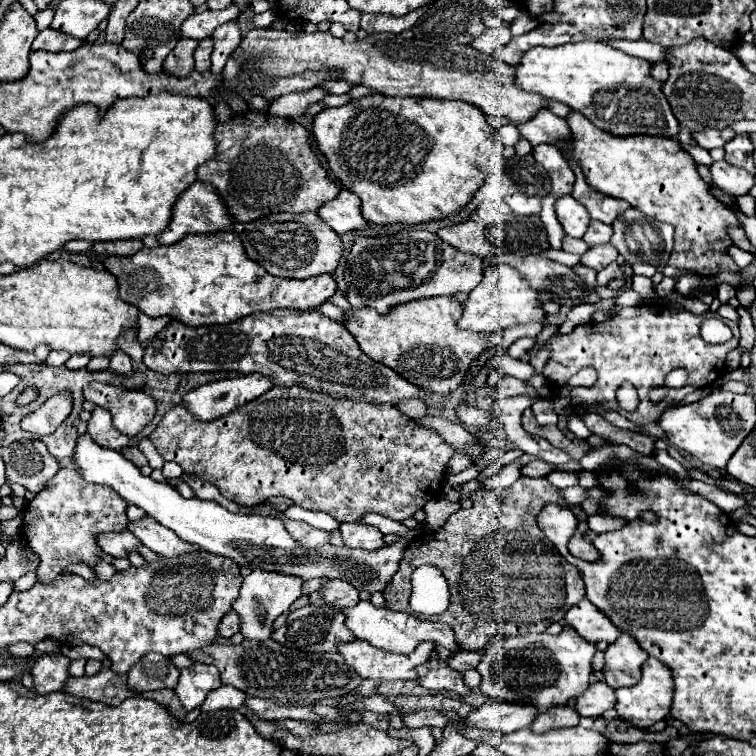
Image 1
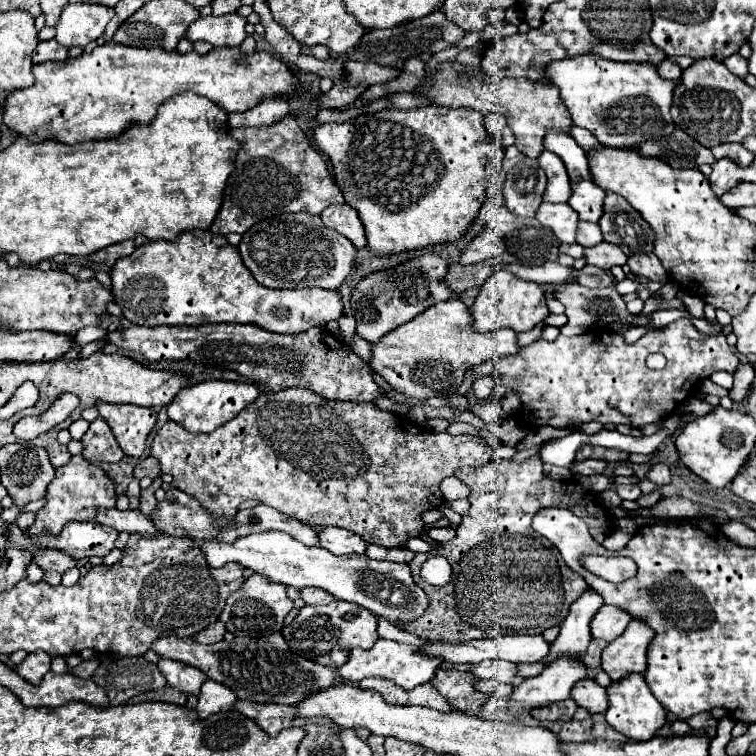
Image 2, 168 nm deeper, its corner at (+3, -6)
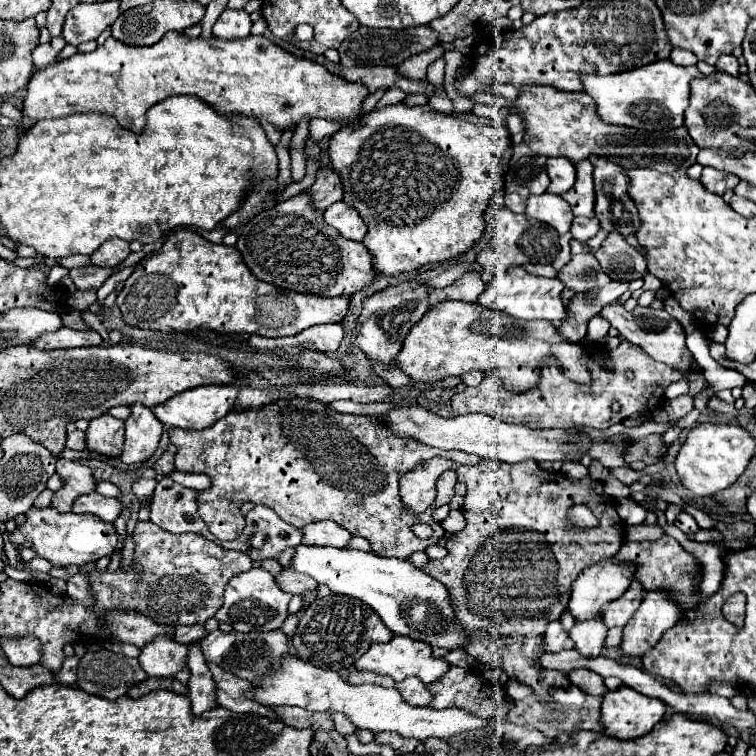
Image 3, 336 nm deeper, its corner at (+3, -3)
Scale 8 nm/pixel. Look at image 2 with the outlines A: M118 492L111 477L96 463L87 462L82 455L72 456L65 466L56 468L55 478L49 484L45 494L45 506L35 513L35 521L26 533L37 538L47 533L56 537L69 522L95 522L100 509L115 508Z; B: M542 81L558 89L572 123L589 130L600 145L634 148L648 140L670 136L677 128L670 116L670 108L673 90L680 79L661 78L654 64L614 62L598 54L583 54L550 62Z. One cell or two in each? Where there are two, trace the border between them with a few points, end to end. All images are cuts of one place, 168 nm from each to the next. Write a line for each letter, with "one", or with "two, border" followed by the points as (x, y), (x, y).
A: one
B: one

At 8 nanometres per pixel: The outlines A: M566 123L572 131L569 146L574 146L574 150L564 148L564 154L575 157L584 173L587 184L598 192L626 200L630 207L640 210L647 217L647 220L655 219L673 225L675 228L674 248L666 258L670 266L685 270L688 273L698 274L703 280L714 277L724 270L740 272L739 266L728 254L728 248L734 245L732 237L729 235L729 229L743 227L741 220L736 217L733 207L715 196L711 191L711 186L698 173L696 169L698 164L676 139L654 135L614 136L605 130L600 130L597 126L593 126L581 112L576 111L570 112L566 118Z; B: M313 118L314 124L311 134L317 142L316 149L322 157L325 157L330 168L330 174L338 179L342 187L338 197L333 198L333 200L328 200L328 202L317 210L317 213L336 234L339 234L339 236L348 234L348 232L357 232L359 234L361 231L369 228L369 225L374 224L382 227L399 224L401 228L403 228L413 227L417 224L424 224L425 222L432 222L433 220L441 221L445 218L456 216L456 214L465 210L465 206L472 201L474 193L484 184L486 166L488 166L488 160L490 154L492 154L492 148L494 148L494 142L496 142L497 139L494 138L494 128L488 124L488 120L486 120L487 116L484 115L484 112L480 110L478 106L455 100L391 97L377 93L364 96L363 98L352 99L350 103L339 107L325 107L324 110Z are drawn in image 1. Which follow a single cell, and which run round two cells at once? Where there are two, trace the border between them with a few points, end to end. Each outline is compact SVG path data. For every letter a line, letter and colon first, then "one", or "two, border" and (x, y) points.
A: one
B: two, border (342, 188), (352, 191), (359, 198), (361, 215), (369, 224)

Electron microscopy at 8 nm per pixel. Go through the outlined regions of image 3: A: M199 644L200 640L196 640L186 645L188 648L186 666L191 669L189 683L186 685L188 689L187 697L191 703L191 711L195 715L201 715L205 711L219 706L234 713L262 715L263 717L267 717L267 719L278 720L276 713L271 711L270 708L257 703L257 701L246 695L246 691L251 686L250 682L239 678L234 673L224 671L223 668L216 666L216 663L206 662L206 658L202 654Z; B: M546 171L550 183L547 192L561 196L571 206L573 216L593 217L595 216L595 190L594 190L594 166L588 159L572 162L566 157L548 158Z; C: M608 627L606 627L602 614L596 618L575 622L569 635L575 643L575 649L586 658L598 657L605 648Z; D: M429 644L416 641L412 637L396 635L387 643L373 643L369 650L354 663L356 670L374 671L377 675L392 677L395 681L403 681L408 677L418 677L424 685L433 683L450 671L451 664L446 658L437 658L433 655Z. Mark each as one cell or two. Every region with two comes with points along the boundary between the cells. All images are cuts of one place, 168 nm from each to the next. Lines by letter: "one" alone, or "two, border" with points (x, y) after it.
A: two, border (207, 662), (206, 664), (214, 684), (214, 697), (218, 705)
B: two, border (574, 162), (574, 183), (559, 195)
C: one
D: one

